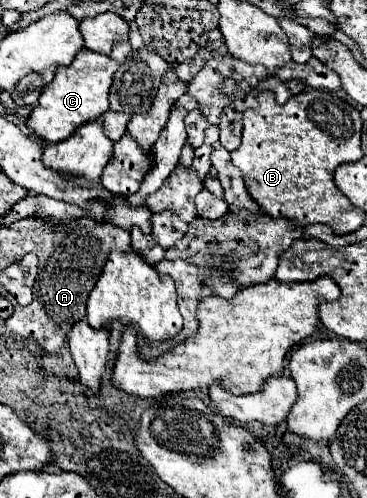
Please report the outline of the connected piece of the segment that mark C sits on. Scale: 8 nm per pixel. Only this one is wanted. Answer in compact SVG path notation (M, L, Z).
M127 39L115 43L111 55L81 49L71 65L61 65L55 71L53 81L39 95L39 103L33 107L25 125L43 141L59 143L67 139L79 125L87 123L89 119L101 117L109 109L107 97L109 97L109 87L115 67L119 67L119 63L123 63L123 59L129 53L131 53L131 45Z

